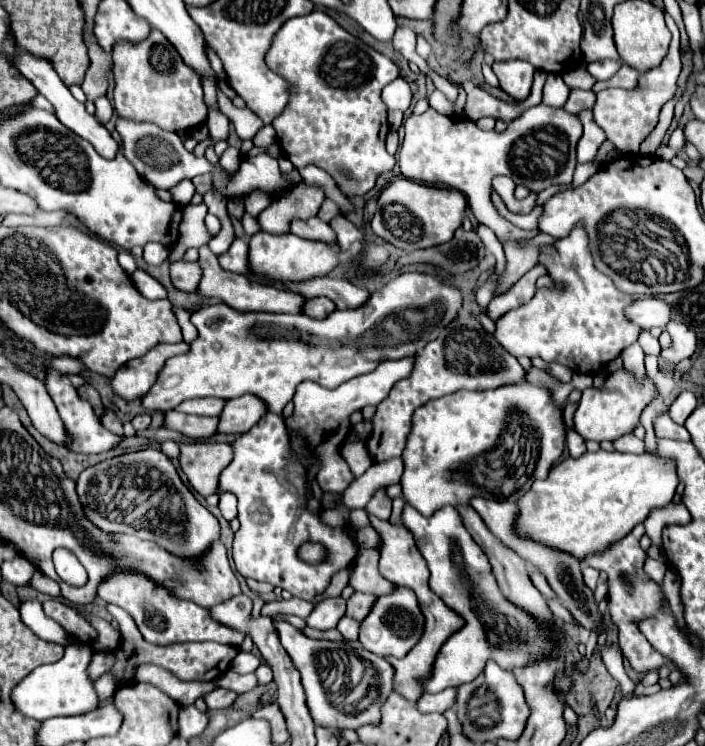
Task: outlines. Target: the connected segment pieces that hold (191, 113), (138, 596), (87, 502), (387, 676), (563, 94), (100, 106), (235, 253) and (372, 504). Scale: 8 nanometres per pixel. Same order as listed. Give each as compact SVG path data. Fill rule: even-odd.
M153 28L151 34L137 44L127 40L115 42L113 62L113 106L119 116L147 120L171 132L193 130L195 126L201 126L207 120L201 78L191 66L183 62L173 44L159 30Z
M117 570L109 576L105 576L101 580L97 592L99 592L101 600L117 604L123 610L127 610L133 616L143 638L151 644L169 646L169 644L179 644L179 642L207 642L210 639L219 644L231 644L231 638L235 638L233 646L243 644L245 636L241 630L235 630L231 626L225 626L225 624L213 620L211 612L207 608L201 608L199 604L195 604L191 600L173 598L173 594L165 586L155 584L149 576L145 576L137 570Z
M155 446L139 452L121 454L103 460L95 466L89 466L77 478L77 496L81 500L87 520L91 520L99 530L115 534L133 534L141 540L153 540L177 556L199 556L205 552L205 546L209 546L209 542L215 542L219 538L217 518L205 506L201 506L197 498L193 498L191 490L183 484L171 458Z
M271 616L271 620L281 646L301 674L301 684L305 688L307 706L315 726L331 730L359 730L365 724L377 726L381 722L381 706L393 692L393 668L385 658L349 642L313 640L287 620L275 620L275 616Z
M549 74L545 88L543 88L543 104L545 106L553 106L553 108L561 108L565 104L565 98L569 96L569 88L565 86L561 74Z
M99 96L97 100L95 100L95 116L97 116L97 120L101 122L101 124L105 124L105 122L109 122L109 118L113 116L113 106L111 106L111 102L109 102L109 98L107 96Z
M235 238L229 252L219 256L219 264L235 274L251 274L249 268L249 244L243 238Z
M378 490L365 507L366 512L383 521L389 520L392 513L392 499L387 498L386 490Z

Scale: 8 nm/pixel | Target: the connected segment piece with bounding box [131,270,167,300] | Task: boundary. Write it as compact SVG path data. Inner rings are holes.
M137 270L131 274L137 290L141 290L141 294L145 294L145 298L149 300L157 300L157 298L167 298L167 290L163 288L161 282L157 282L151 274L143 272L143 270Z

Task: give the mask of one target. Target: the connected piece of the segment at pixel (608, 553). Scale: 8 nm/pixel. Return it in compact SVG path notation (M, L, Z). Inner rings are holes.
M635 526L633 532L629 532L625 538L621 538L619 542L615 542L613 546L609 546L603 552L597 552L593 556L587 556L583 560L583 564L593 566L597 570L607 572L609 576L609 614L611 614L611 622L617 628L617 636L619 636L619 646L623 656L631 662L631 666L637 672L649 672L649 670L657 670L661 666L671 664L665 656L661 656L655 648L651 648L651 644L647 642L647 638L639 632L637 628L637 620L643 620L651 614L655 614L661 608L661 586L655 584L645 572L643 572L643 562L645 562L645 552L639 546L641 536L645 534L645 526ZM639 668L649 668L649 670L639 670Z

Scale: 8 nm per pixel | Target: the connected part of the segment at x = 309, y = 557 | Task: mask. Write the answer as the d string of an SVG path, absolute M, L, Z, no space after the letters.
M305 544L301 546L301 558L305 558L305 562L321 562L323 550L317 544Z

